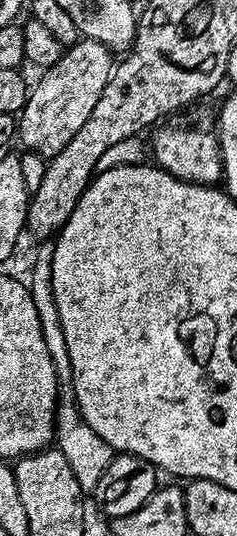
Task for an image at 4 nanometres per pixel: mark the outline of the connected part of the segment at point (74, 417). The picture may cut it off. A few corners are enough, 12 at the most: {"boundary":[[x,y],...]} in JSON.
{"boundary":[[41,242],[28,286],[58,378],[56,447],[92,489],[112,449],[84,421],[52,289],[54,243]]}

